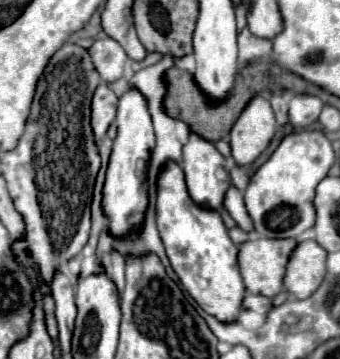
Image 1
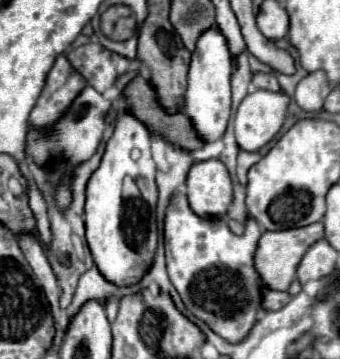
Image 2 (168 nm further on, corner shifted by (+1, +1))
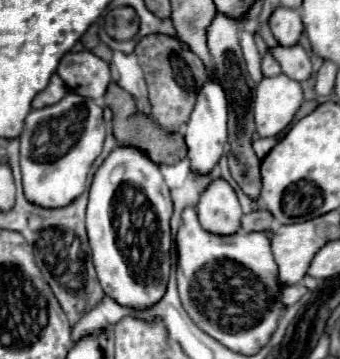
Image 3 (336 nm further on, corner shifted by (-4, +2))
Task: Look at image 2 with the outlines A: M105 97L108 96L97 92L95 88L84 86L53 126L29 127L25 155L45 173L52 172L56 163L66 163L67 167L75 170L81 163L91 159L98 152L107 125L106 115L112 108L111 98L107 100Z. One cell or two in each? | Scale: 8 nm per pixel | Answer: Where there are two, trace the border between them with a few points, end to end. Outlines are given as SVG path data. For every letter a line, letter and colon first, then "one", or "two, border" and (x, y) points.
A: one

